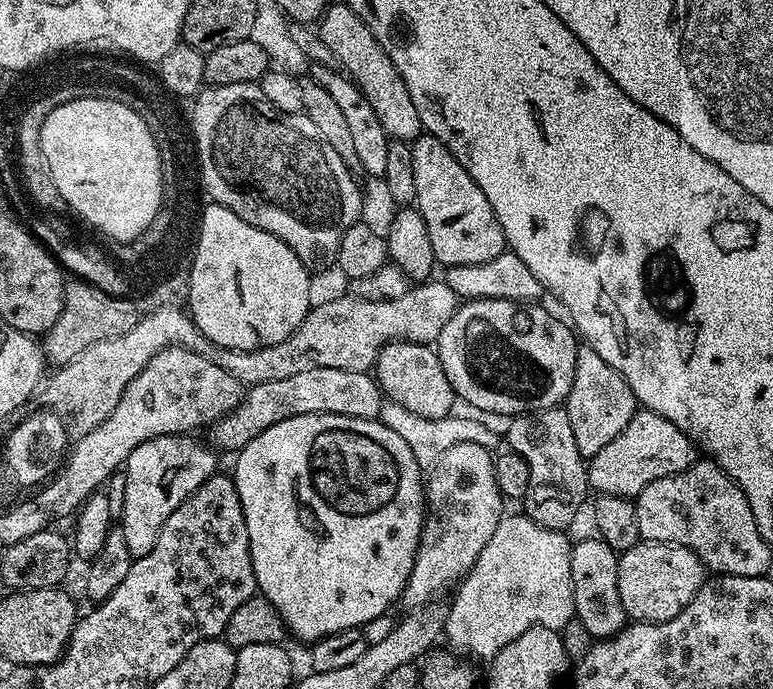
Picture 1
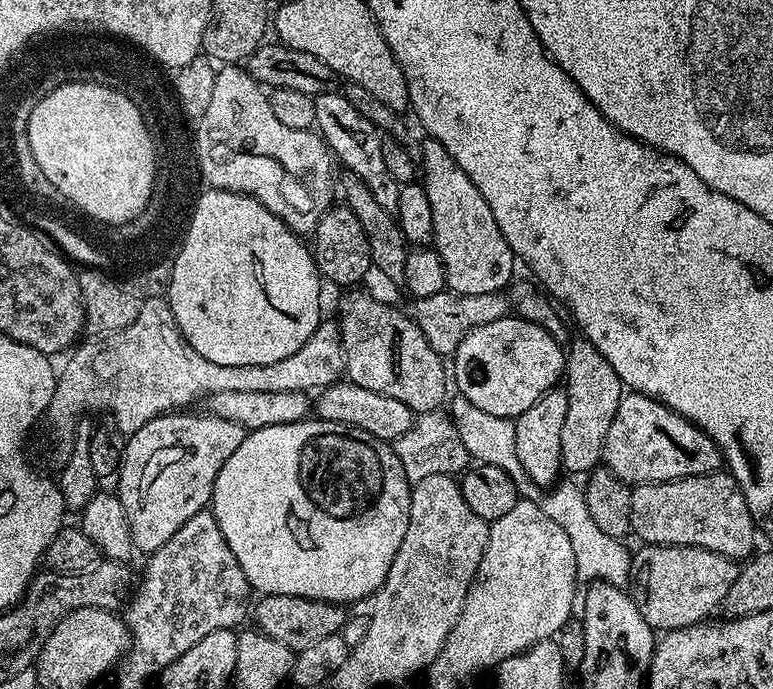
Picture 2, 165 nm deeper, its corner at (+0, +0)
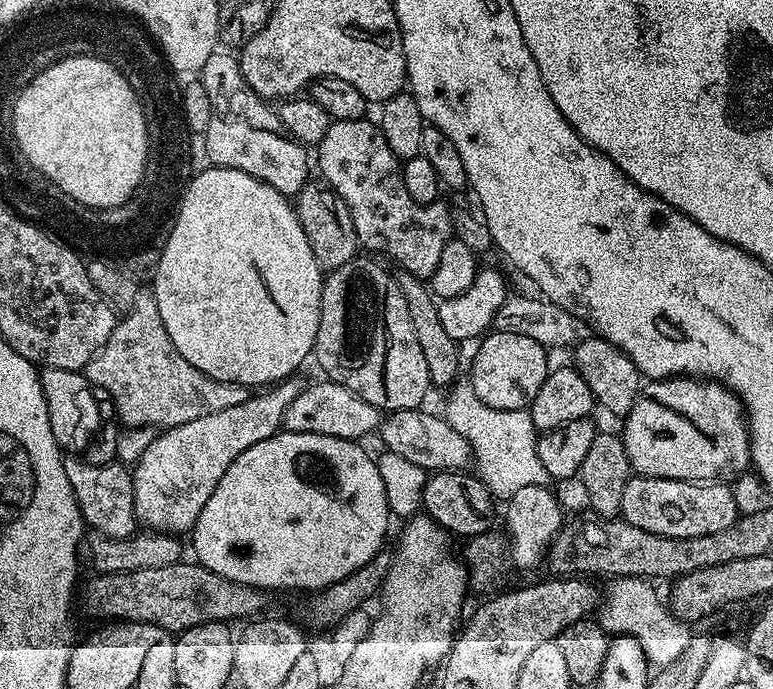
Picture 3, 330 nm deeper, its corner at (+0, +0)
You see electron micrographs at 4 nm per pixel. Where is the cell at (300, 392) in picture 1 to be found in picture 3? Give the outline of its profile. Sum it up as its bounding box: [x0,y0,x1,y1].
[378,408,472,473]

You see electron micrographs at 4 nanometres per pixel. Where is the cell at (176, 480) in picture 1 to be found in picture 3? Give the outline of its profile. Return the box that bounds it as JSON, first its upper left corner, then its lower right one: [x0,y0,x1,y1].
[131,379,306,534]

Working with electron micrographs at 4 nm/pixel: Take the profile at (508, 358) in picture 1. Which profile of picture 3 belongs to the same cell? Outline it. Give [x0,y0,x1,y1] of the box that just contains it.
[470,330,550,410]

